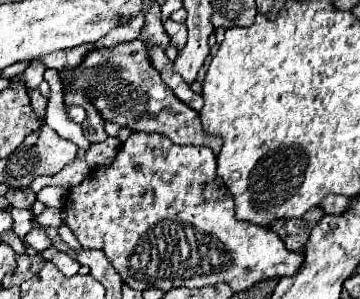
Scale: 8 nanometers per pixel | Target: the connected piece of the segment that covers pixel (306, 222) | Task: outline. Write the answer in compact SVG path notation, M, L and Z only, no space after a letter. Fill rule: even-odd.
M309 210L303 218L293 218L293 220L277 220L271 230L277 232L281 236L281 240L285 242L285 246L289 246L289 250L303 250L307 244L307 238L313 230L313 226L323 218L323 210Z

